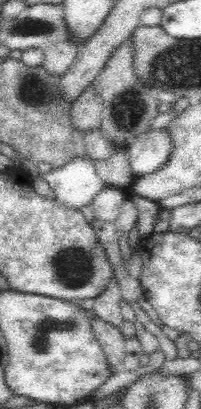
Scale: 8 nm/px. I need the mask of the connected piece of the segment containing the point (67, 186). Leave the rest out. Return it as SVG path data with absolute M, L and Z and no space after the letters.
M72 158L60 168L40 175L54 191L55 199L66 208L80 211L94 200L105 186L98 176L92 158Z

